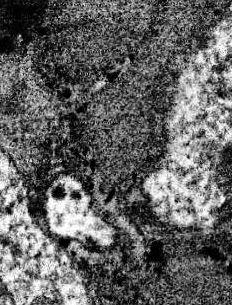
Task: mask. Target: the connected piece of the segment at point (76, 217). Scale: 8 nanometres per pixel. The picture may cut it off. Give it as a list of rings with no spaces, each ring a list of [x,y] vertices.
[[[60,174],[52,184],[46,186],[42,210],[44,210],[46,222],[48,222],[48,230],[56,238],[78,240],[80,244],[84,244],[92,250],[100,250],[100,252],[110,252],[118,244],[116,226],[112,226],[106,220],[104,210],[100,210],[92,204],[92,196],[90,196],[88,188],[82,184],[82,180],[78,180],[72,174]]]

